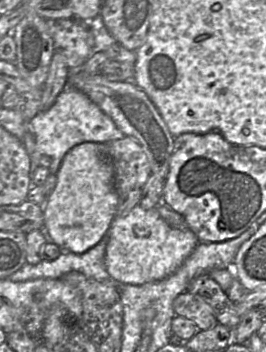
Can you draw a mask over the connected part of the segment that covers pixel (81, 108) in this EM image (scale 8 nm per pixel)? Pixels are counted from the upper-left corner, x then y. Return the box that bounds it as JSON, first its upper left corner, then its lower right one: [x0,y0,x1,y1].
[29,87,125,189]

